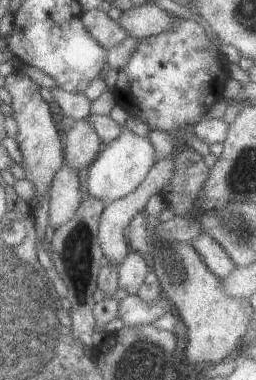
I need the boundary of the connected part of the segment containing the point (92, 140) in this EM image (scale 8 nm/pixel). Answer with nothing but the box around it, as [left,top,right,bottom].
[63,118,101,172]

